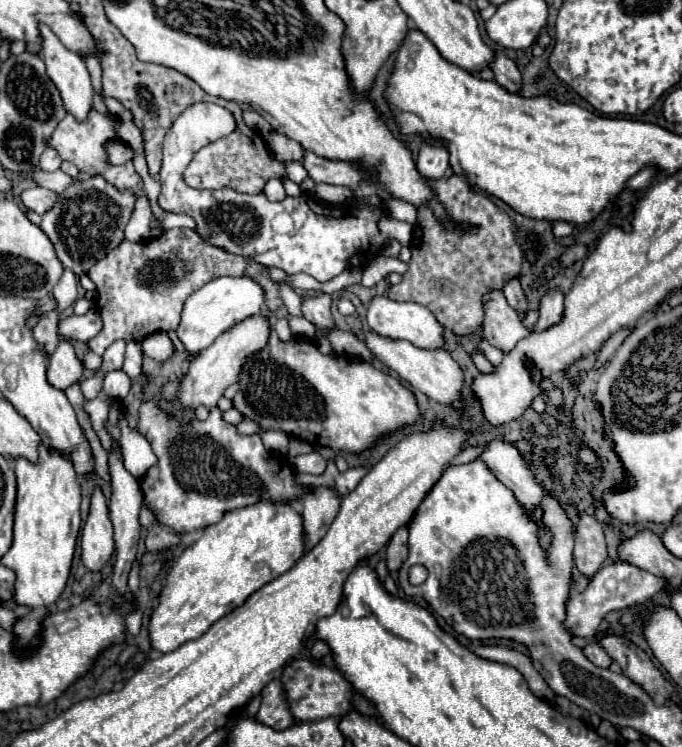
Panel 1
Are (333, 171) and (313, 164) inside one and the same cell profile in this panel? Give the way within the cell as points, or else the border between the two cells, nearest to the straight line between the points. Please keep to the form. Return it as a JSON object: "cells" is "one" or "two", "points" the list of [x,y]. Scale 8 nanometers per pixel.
{"cells":"one","points":[[320,161]]}

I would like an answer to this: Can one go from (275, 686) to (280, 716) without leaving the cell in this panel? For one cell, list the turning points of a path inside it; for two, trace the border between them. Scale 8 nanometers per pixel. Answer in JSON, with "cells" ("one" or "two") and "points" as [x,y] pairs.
{"cells":"one","points":[[280,713]]}

